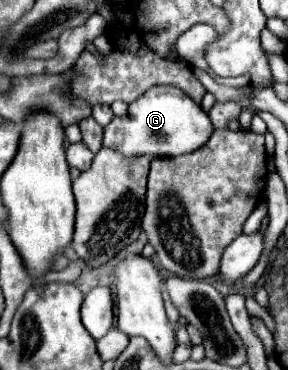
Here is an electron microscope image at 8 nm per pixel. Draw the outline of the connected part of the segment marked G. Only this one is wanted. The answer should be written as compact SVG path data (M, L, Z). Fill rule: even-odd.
M154 86L150 88L144 96L140 96L136 102L128 106L128 116L124 118L114 118L106 128L104 128L104 146L120 150L124 156L180 156L198 150L214 132L210 118L202 110L200 104L196 104L190 96L186 96L180 88L174 86Z

